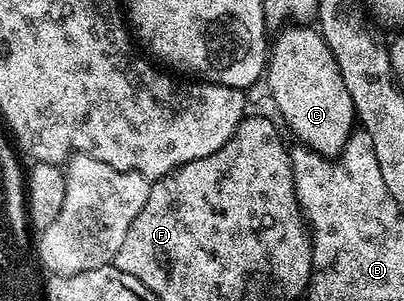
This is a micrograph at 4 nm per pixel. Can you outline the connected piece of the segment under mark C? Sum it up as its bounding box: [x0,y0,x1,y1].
[266,23,357,158]

